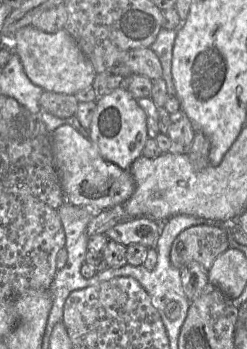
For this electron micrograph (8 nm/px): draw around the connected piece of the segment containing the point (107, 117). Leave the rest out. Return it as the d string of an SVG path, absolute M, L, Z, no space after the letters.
M115 89L96 100L90 136L91 142L105 160L123 170L129 170L132 163L142 155L148 138L146 113L127 89Z

